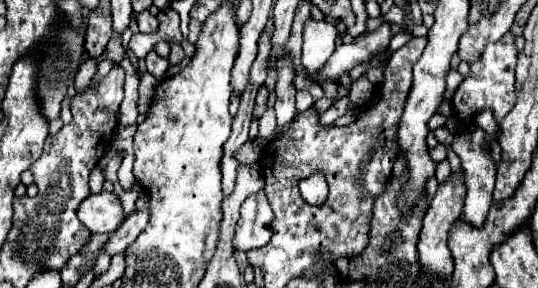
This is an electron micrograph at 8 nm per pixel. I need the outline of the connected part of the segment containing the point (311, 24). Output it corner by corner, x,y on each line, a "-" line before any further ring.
314,17
308,19
308,23
304,23
304,43
302,43
302,67
306,69
308,77
314,77
328,61
328,57
334,53
336,45
336,27
326,23
326,21
318,21

